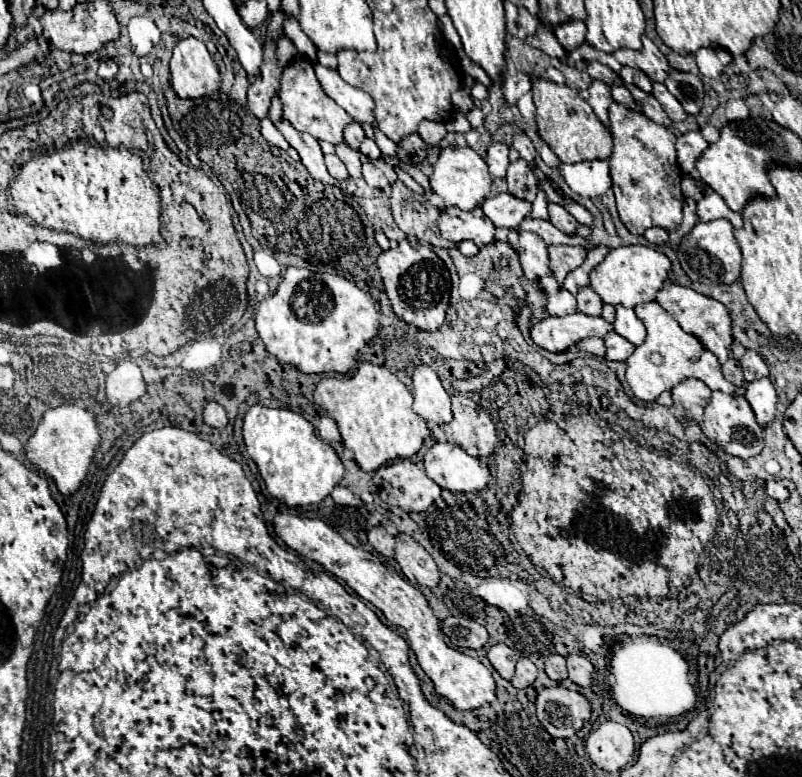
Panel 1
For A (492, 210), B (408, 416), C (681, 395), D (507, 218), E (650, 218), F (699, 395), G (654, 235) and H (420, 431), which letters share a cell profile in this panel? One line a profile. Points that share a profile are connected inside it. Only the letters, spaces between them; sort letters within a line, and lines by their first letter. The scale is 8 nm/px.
A D
B H
C F
E
G

